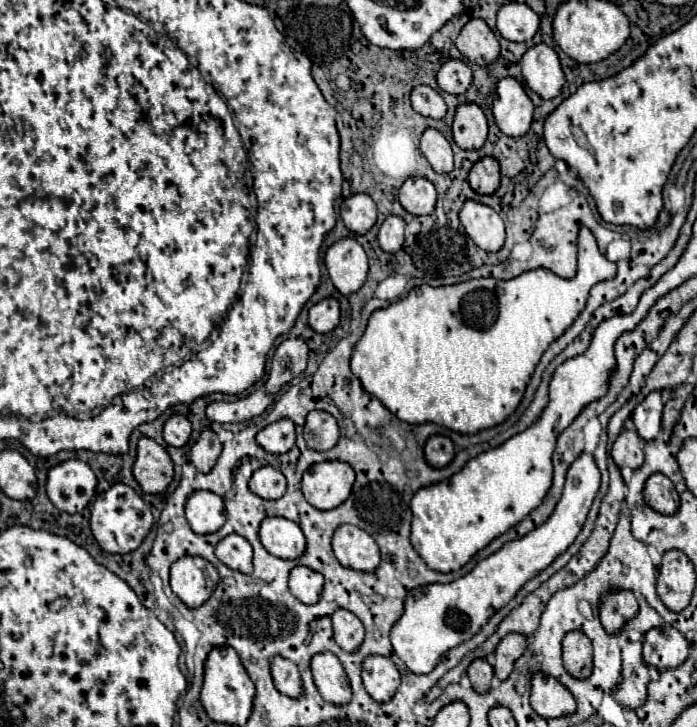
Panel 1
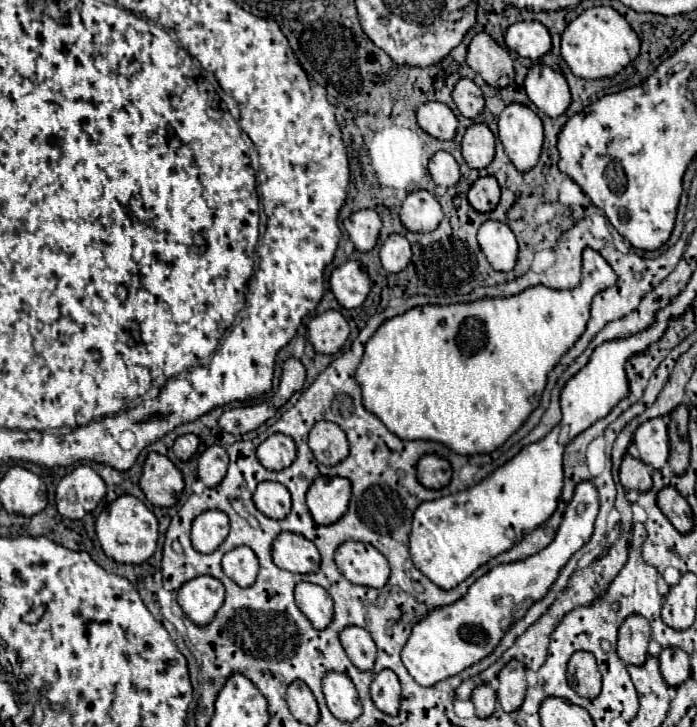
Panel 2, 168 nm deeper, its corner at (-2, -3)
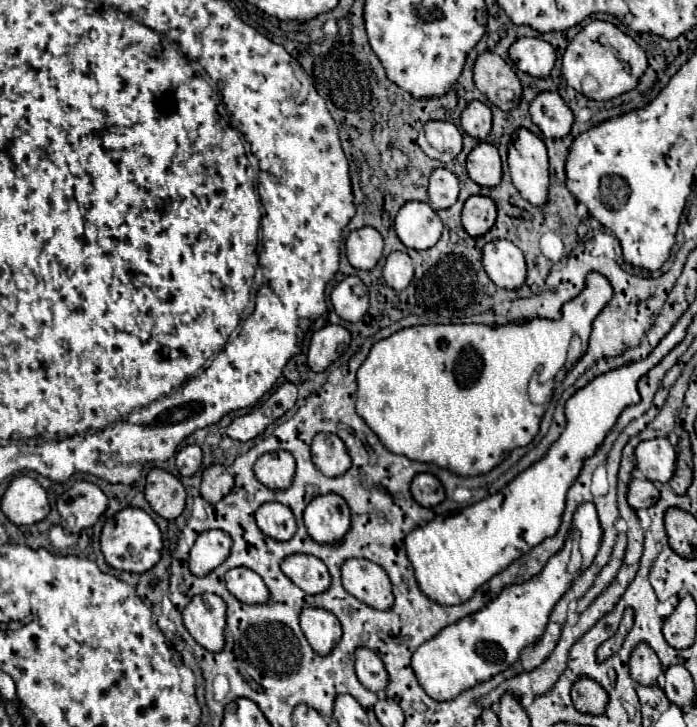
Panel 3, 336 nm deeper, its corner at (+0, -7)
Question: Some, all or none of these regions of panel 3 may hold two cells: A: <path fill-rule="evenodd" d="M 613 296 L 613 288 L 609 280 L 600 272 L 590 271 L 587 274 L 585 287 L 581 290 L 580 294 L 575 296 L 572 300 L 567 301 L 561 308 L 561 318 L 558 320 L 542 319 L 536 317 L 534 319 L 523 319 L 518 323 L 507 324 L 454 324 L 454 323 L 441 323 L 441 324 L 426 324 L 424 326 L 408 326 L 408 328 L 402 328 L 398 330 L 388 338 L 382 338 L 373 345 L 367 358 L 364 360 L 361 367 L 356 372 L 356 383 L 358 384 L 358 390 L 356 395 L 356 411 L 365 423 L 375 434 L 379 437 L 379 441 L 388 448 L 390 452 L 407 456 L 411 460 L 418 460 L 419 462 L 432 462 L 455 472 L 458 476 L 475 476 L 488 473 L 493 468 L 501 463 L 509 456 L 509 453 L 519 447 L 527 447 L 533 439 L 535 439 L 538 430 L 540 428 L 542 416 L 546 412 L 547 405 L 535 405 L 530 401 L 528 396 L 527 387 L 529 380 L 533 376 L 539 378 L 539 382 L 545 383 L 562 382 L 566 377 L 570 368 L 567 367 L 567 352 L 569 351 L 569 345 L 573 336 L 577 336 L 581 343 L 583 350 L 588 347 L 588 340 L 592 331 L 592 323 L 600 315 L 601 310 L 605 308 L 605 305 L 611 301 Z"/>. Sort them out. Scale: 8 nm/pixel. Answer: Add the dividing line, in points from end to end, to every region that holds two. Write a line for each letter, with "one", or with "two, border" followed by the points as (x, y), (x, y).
A: one

